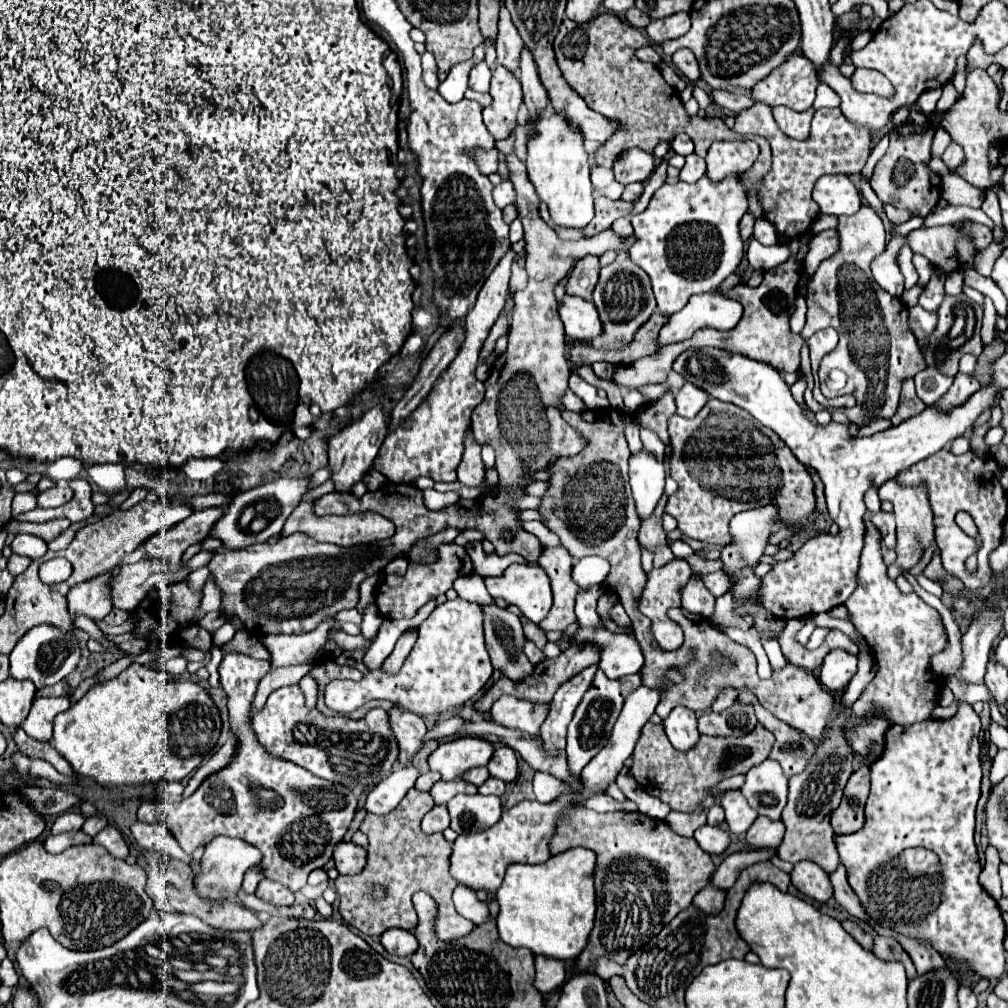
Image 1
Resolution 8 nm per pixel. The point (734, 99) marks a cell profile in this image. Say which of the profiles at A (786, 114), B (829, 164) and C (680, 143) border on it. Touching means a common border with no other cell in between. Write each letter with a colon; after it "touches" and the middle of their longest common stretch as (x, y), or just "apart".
A: apart
B: touches (745, 110)
C: apart

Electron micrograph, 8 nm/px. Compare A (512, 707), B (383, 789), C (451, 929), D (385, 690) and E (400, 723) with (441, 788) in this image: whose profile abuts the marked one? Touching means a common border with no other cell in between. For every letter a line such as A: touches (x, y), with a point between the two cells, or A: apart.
A: apart
B: apart
C: touches (432, 798)
D: apart
E: apart

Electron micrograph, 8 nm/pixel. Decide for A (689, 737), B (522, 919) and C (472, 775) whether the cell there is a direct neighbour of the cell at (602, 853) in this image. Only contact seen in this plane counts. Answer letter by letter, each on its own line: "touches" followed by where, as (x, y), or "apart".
A: apart
B: touches (593, 885)
C: apart

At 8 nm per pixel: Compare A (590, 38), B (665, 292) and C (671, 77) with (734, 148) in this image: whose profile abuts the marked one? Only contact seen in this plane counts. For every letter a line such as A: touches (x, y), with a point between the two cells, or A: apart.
A: touches (738, 139)
B: touches (720, 179)
C: apart

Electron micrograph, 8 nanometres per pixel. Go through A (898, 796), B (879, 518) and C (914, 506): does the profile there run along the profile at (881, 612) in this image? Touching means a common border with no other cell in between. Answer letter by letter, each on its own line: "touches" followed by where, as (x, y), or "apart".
A: touches (912, 724)
B: touches (875, 525)
C: touches (888, 574)

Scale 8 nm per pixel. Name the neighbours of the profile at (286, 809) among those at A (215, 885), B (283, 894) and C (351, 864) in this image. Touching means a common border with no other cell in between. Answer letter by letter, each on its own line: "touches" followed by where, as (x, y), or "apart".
A: touches (240, 838)
B: touches (282, 884)
C: touches (334, 847)

